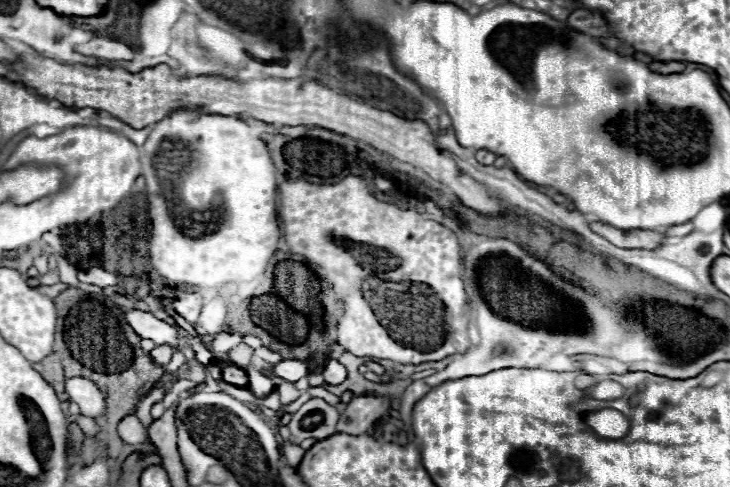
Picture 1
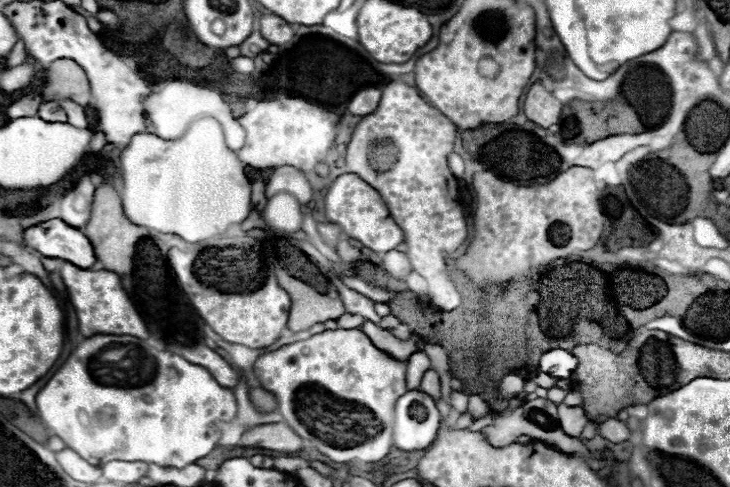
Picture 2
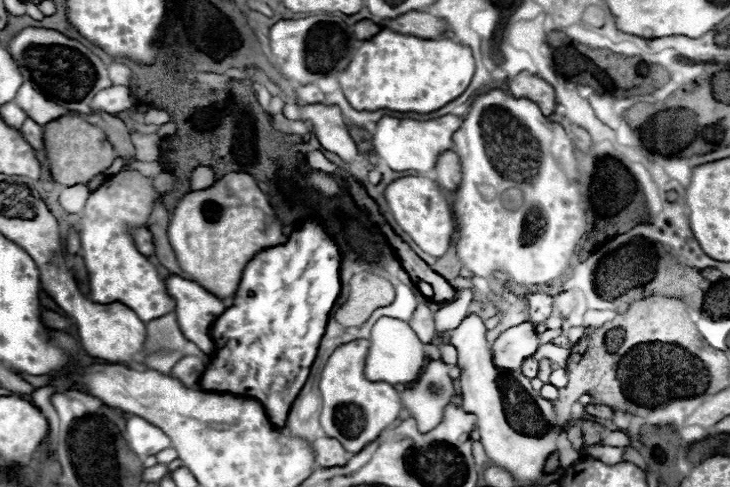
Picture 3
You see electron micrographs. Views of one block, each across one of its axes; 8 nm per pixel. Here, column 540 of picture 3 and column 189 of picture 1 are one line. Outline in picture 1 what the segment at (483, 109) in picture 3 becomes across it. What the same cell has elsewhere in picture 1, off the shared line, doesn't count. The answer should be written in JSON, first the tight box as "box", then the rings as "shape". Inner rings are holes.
{"box":[140,110,280,286],"shape":[[[184,110],[174,112],[168,118],[154,124],[146,144],[142,146],[140,162],[142,162],[142,176],[146,172],[146,194],[148,194],[150,218],[152,218],[150,260],[152,260],[154,270],[160,276],[172,282],[184,282],[192,286],[222,286],[224,282],[240,282],[240,280],[256,278],[266,270],[280,240],[280,226],[278,226],[278,216],[276,216],[276,172],[274,172],[274,162],[270,160],[270,154],[266,150],[266,144],[252,132],[252,128],[246,122],[242,122],[236,116],[198,114],[198,112],[184,112]]]}

